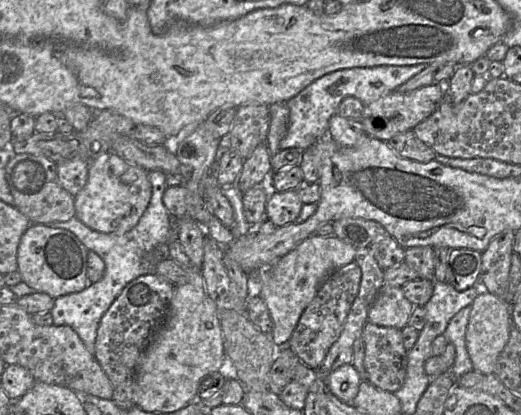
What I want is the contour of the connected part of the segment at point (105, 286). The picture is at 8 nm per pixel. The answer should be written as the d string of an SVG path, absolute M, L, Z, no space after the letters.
M154 170L149 171L148 176L152 186L150 203L137 225L130 231L122 234L101 233L83 224L76 216L68 221L55 222L50 225L72 232L89 251L98 254L105 263L104 275L98 282L89 283L80 292L56 298L50 311L53 324L71 327L78 334L87 350L93 355L97 330L105 312L129 282L139 276L154 272L157 264L152 257L152 253L161 245L168 245L171 238L175 238L173 218L162 201L167 188L167 175L162 171Z

